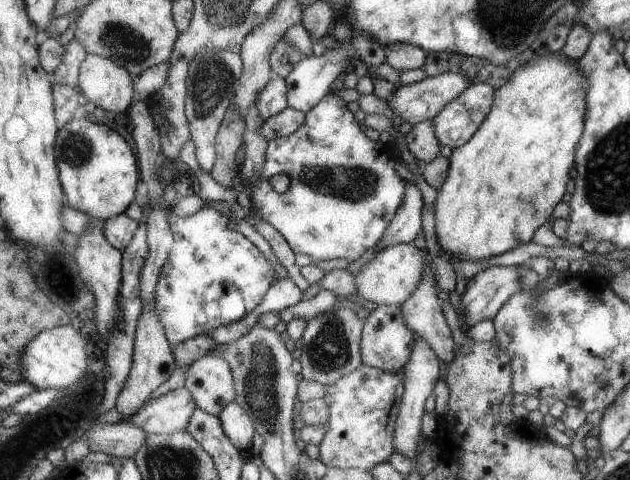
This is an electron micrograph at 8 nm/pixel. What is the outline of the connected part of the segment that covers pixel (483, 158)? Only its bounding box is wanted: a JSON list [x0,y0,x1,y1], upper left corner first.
[435,52,586,262]

